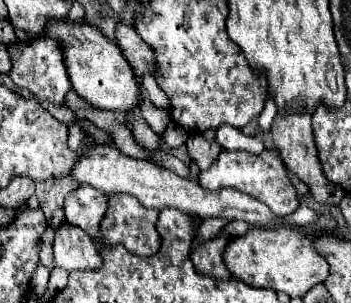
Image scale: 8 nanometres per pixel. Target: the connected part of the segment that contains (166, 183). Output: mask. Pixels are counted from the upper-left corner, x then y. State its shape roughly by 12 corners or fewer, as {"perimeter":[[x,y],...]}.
{"perimeter":[[76,123],[68,171],[144,207],[268,225],[276,215],[236,189],[206,191],[174,171],[88,141]]}

